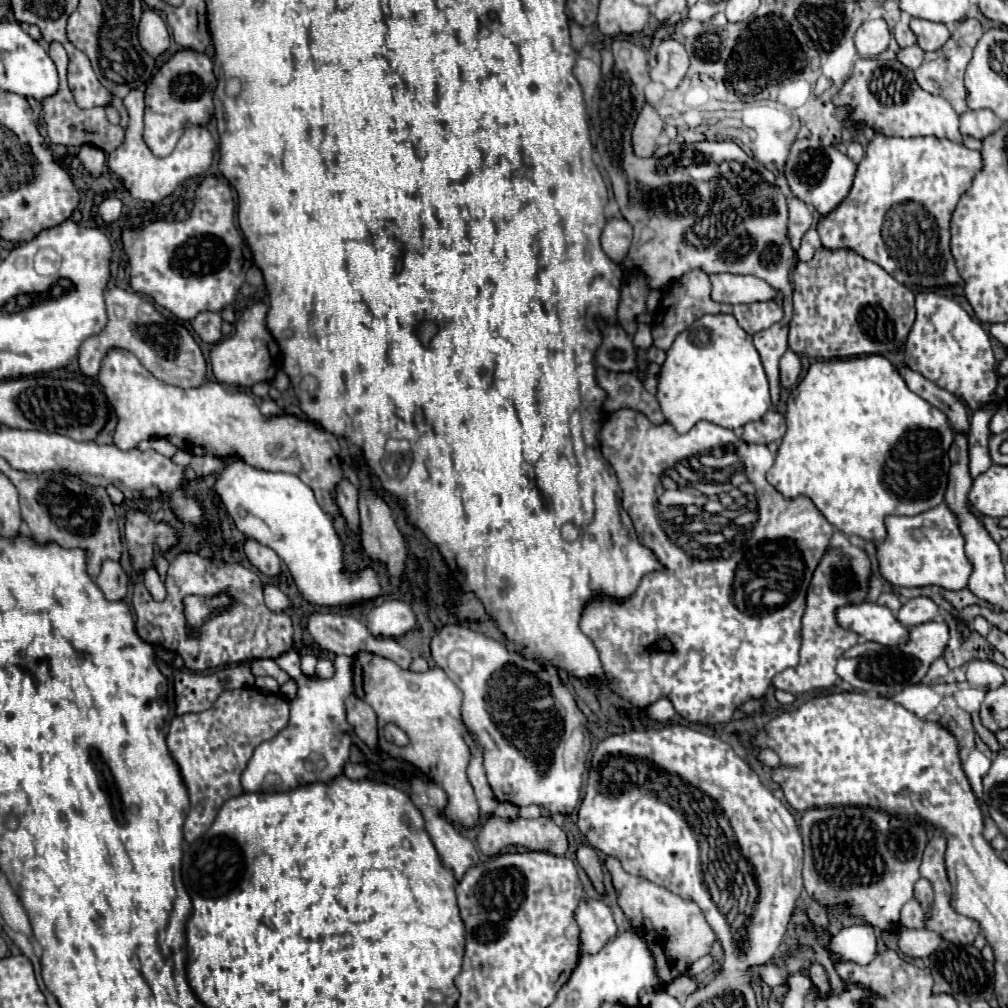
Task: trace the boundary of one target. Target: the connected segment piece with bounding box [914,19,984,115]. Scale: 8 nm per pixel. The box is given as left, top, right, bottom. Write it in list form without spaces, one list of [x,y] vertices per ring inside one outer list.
[[[964,19],[958,27],[958,31],[948,39],[948,43],[944,47],[940,47],[934,53],[926,53],[924,55],[924,63],[914,71],[916,75],[916,83],[932,93],[932,95],[940,95],[944,97],[958,115],[962,115],[968,107],[966,107],[966,87],[964,87],[964,71],[968,61],[972,59],[972,51],[976,47],[976,41],[980,41],[980,35],[984,35],[982,25],[976,19]]]

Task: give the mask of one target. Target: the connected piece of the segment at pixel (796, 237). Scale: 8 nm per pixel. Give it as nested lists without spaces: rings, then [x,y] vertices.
[[[790,199],[788,203],[788,211],[790,211],[790,221],[788,221],[788,239],[794,247],[794,251],[800,249],[800,241],[804,237],[804,233],[812,227],[814,223],[814,215],[810,211],[810,207],[800,201],[800,199]]]

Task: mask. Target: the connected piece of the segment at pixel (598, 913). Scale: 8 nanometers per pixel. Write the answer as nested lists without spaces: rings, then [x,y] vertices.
[[[582,897],[574,919],[580,927],[580,953],[582,955],[594,955],[604,947],[606,941],[610,941],[616,935],[616,923],[612,917],[612,911],[600,901]]]

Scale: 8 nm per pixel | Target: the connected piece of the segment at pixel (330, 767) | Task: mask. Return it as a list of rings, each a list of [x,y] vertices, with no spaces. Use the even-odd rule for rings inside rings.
[[[292,649],[276,659],[276,665],[296,679],[298,693],[290,701],[290,721],[274,739],[258,745],[248,767],[242,773],[244,791],[288,791],[292,787],[330,781],[342,773],[350,757],[352,727],[346,721],[344,699],[352,693],[352,657],[336,657],[336,673],[330,679],[310,679],[300,671],[300,657]],[[274,773],[280,777],[278,785],[264,785],[264,777]]]

